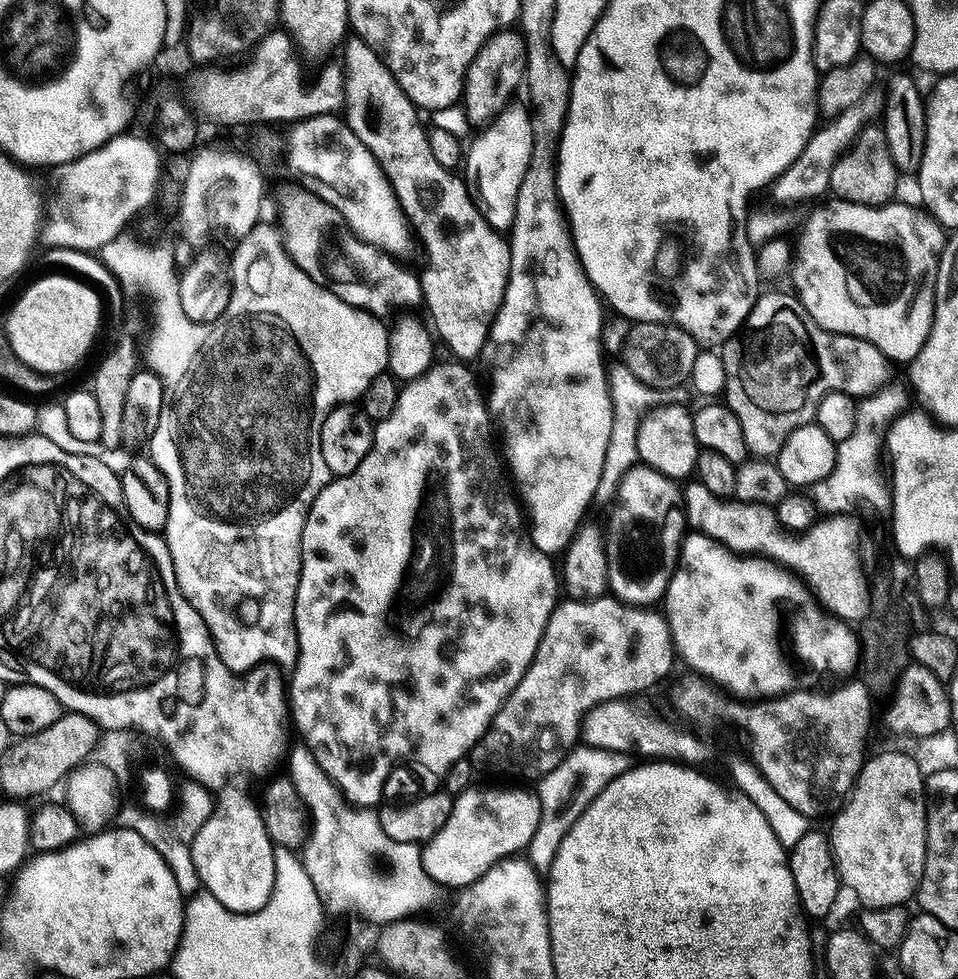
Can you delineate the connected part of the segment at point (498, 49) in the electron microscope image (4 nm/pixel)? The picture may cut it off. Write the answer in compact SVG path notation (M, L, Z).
M516 30L495 32L480 47L478 54L470 62L467 74L464 75L464 91L462 93L462 107L472 126L487 124L513 97L511 96L512 91L519 84L521 87L522 81L525 79L524 67L527 57L524 37Z

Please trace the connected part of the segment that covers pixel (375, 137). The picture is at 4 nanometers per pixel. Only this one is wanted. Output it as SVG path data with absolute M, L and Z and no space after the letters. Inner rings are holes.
M355 34L349 35L343 41L343 52L345 80L342 80L344 90L342 112L346 117L347 126L368 147L370 154L374 154L374 158L382 166L386 178L392 183L400 209L404 211L404 217L408 219L413 233L419 241L421 238L428 250L428 260L432 265L429 266L428 273L423 273L420 286L423 303L425 305L428 303L428 312L432 315L430 324L435 335L439 339L440 336L444 339L449 350L456 355L453 357L457 361L472 362L468 360L485 351L494 310L500 307L508 285L512 257L509 241L505 237L503 240L500 237L503 235L488 225L486 218L476 208L469 185L461 177L460 181L455 176L457 174L455 171L442 167L438 158L434 158L434 153L430 151L425 125L420 125L421 113L411 98L398 86L396 79L380 60L379 54L370 50L370 46L366 46L366 42L362 42L362 38Z

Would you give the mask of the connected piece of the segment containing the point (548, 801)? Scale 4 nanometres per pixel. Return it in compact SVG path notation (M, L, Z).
M576 746L558 766L554 766L554 770L550 770L550 774L540 777L538 830L534 830L534 838L530 838L526 849L526 859L536 873L546 874L552 869L552 863L558 854L558 846L562 846L562 838L566 838L570 826L578 822L578 818L587 810L590 802L594 802L594 798L602 794L607 784L633 767L632 758L626 752Z

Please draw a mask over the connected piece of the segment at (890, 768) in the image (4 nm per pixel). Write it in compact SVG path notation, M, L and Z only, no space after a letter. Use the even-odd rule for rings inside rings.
M880 752L877 756L869 755L865 759L864 767L857 777L851 796L844 801L844 807L835 813L836 821L832 824L830 839L832 848L836 854L836 865L840 869L840 878L845 889L848 888L864 903L865 909L870 908L889 908L895 904L904 906L909 902L908 899L917 895L920 881L924 879L924 863L926 862L926 826L928 825L928 806L926 803L926 777L919 772L915 764L915 758L908 752Z

